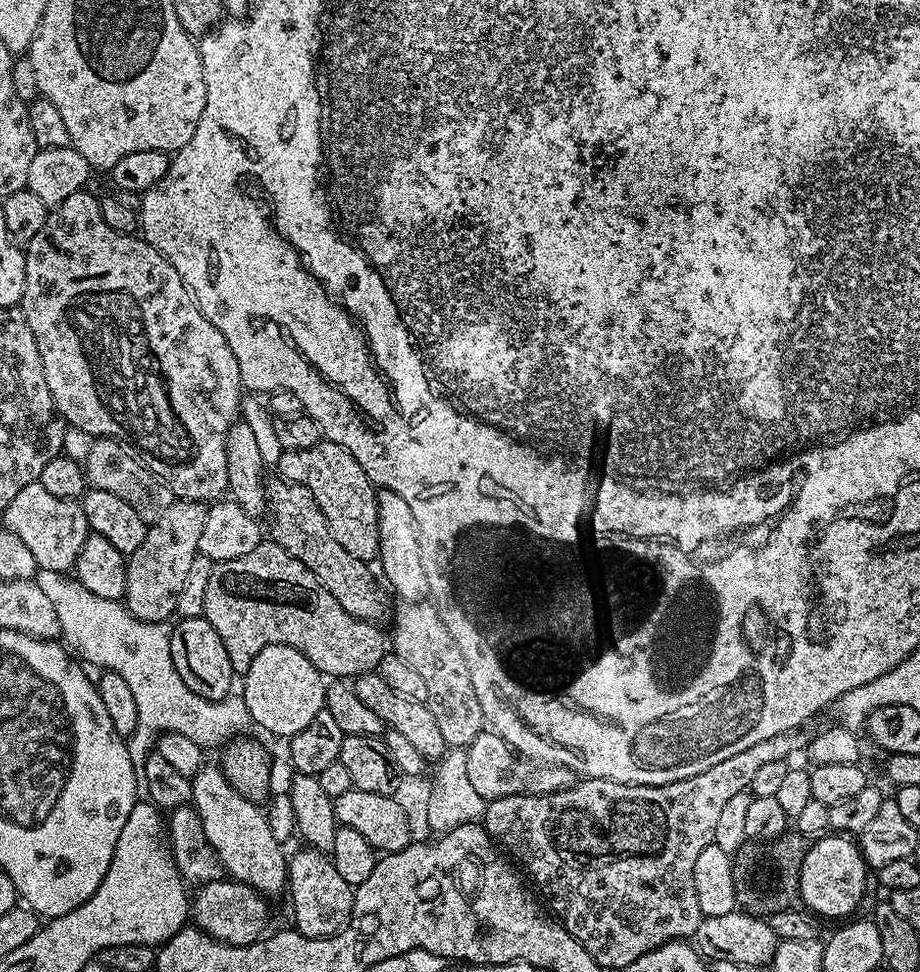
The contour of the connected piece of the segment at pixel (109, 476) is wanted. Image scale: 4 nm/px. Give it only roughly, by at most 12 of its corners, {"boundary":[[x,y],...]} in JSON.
{"boundary":[[93,439],[91,487],[130,502],[150,526],[171,490],[122,440]]}

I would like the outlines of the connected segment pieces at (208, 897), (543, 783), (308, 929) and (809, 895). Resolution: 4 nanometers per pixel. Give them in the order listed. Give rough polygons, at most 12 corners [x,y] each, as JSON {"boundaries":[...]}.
{"boundaries":[[[231,878],[201,884],[195,927],[230,946],[265,935],[269,901]],[[478,733],[466,775],[485,802],[566,790],[566,766],[535,772],[503,736]],[[301,847],[288,860],[295,931],[341,932],[353,885],[329,853]],[[847,835],[803,858],[799,899],[817,917],[851,917],[868,867]]]}

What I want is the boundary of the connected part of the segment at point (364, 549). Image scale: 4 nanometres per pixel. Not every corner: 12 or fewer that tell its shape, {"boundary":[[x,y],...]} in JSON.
{"boundary":[[320,439],[274,466],[310,490],[330,534],[372,562],[377,489],[350,450]]}

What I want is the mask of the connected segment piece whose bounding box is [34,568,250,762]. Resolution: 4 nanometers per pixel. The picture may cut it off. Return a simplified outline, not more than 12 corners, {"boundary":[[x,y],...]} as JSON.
{"boundary":[[39,569],[63,643],[121,676],[143,762],[165,732],[224,746],[248,732],[243,695],[207,700],[174,670],[167,623]]}

